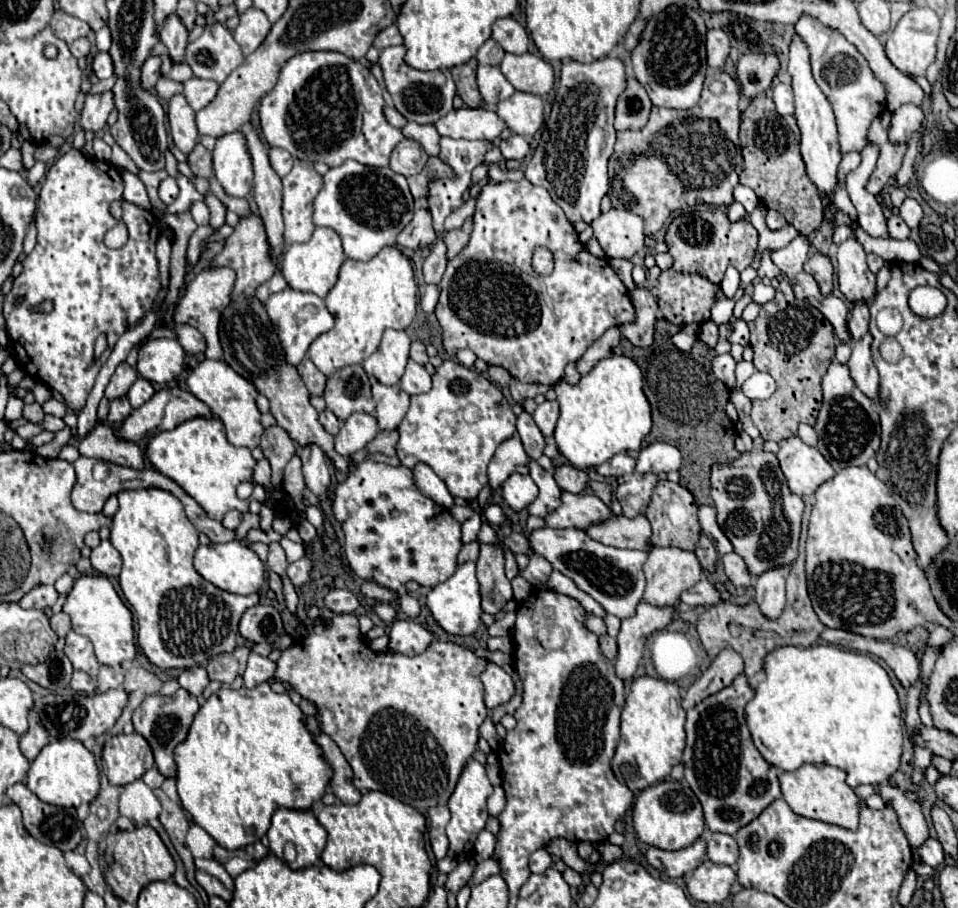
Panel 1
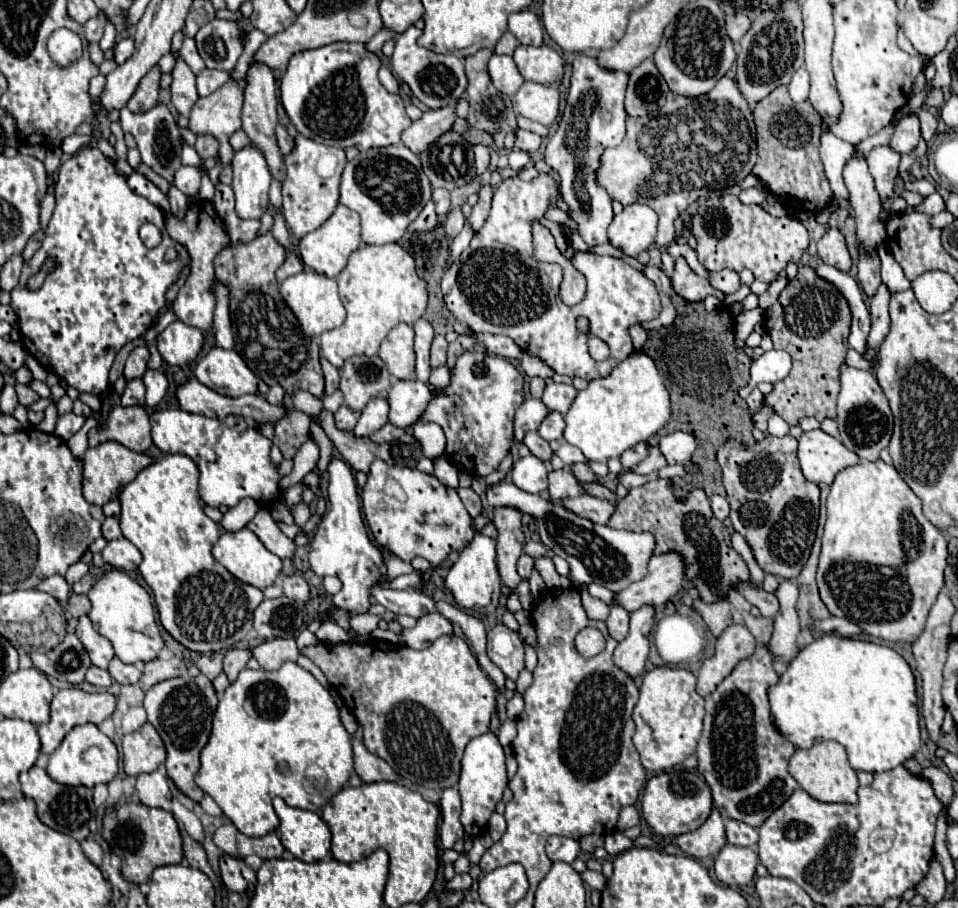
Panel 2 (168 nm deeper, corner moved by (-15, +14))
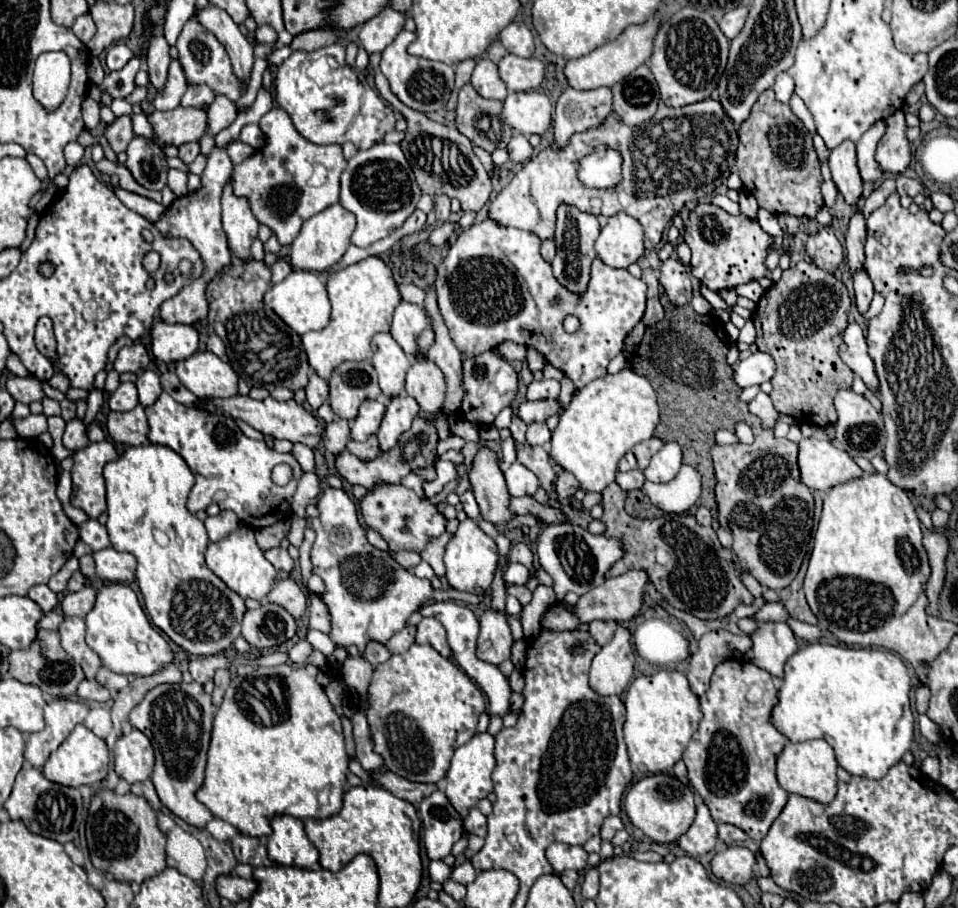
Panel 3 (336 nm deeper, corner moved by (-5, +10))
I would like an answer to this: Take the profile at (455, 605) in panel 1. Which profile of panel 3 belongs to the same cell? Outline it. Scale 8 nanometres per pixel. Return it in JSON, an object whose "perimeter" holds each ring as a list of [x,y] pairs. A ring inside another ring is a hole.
{"perimeter":[[[464,519],[446,547],[444,565],[446,565],[446,579],[454,589],[468,591],[468,593],[484,591],[490,589],[498,567],[498,547],[494,539],[490,539],[474,519]]]}

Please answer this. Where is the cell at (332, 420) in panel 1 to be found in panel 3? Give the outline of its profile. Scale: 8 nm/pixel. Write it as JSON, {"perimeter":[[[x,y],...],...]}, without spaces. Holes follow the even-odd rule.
{"perimeter":[[[338,419],[338,421],[332,421],[332,423],[326,425],[324,439],[322,439],[326,451],[330,451],[330,453],[334,453],[334,455],[340,455],[340,453],[346,449],[348,439],[350,439],[348,421]]]}

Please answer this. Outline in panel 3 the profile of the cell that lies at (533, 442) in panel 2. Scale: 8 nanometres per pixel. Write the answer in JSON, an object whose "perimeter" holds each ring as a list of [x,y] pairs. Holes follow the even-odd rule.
{"perimeter":[[[514,413],[512,415],[512,423],[510,423],[510,431],[512,431],[512,437],[518,441],[518,443],[524,443],[524,433],[526,433],[526,423]]]}

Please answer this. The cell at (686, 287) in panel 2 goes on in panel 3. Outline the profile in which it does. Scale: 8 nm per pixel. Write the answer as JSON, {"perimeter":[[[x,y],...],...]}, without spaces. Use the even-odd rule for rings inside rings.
{"perimeter":[[[666,259],[660,267],[660,283],[668,293],[670,303],[674,305],[686,305],[692,299],[692,277],[682,265],[680,259]]]}

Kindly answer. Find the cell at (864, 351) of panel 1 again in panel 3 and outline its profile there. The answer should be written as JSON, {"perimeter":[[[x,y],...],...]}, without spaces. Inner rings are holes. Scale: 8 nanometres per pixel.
{"perimeter":[[[858,269],[858,273],[854,273],[854,291],[856,291],[858,311],[866,313],[866,309],[872,301],[872,295],[874,295],[874,285],[872,285],[866,269]]]}

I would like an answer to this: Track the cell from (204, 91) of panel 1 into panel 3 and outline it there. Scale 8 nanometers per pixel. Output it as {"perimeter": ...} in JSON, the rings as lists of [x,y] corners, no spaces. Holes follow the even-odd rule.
{"perimeter":[[[190,85],[188,91],[184,93],[180,105],[182,107],[200,107],[200,109],[206,109],[208,105],[212,105],[214,101],[214,91],[206,85]]]}

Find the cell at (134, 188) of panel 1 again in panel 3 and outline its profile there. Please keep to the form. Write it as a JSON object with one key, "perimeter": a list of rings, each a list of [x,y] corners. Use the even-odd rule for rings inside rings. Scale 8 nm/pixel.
{"perimeter":[[[116,187],[114,189],[114,193],[118,195],[118,199],[128,207],[128,209],[132,209],[132,211],[136,211],[138,215],[142,215],[142,217],[146,217],[148,221],[158,221],[160,217],[162,217],[162,213],[166,211],[166,207],[164,205],[160,205],[160,203],[154,203],[154,201],[150,201],[150,199],[146,199],[146,197],[140,197],[140,195],[136,195],[136,193],[130,193],[130,191],[124,191],[124,189],[120,189],[120,187]]]}

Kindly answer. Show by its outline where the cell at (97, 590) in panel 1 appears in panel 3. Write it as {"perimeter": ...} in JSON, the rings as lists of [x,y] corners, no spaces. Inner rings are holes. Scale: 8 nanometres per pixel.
{"perimeter":[[[110,583],[98,591],[96,605],[86,615],[86,643],[102,659],[104,667],[120,675],[154,675],[174,659],[170,643],[154,629],[136,593],[124,583]]]}

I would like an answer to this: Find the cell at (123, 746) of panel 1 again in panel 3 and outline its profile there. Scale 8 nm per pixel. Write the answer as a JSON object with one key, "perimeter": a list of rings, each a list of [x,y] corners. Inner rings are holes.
{"perimeter":[[[138,729],[120,737],[114,747],[114,765],[116,773],[128,783],[146,781],[154,767],[154,749],[150,739]]]}

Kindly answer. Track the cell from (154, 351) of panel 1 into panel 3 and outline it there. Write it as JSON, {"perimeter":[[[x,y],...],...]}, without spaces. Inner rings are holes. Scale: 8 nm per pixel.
{"perimeter":[[[158,321],[152,327],[152,353],[164,363],[182,361],[196,353],[198,349],[198,331],[192,325],[174,323],[168,325]]]}

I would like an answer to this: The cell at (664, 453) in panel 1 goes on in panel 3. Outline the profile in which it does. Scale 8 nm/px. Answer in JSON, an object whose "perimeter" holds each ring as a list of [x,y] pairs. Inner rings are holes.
{"perimeter":[[[668,441],[668,443],[664,443],[664,447],[658,453],[652,455],[650,465],[642,473],[644,473],[646,481],[664,483],[664,481],[670,481],[678,475],[680,465],[682,465],[680,445],[674,441]]]}

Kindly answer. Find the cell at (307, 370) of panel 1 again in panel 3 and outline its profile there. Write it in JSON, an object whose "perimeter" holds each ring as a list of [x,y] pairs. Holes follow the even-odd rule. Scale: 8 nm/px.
{"perimeter":[[[316,373],[310,375],[310,381],[306,385],[306,401],[318,409],[322,403],[328,401],[328,383],[324,379],[320,379]]]}

